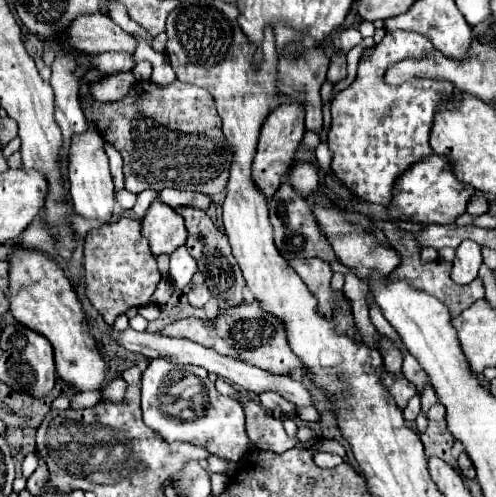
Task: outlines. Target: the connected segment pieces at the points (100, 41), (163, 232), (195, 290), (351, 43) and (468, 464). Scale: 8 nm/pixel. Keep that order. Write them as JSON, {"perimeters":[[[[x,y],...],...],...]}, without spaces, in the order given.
{"perimeters":[[[[106,14],[98,16],[80,16],[76,24],[72,24],[72,44],[76,48],[102,54],[102,52],[126,52],[132,54],[138,46],[138,40],[116,26]]],[[[154,200],[142,220],[142,236],[150,244],[154,256],[170,256],[176,248],[186,244],[184,220],[164,202]]],[[[204,282],[192,284],[192,290],[190,290],[190,294],[188,294],[190,304],[194,304],[194,306],[204,306],[204,304],[208,302],[208,298],[210,298],[210,290],[206,288]]],[[[348,28],[344,32],[334,34],[331,39],[336,52],[350,52],[354,46],[362,46],[364,40],[356,28]]],[[[462,452],[462,454],[458,456],[458,466],[460,466],[460,470],[462,470],[464,476],[468,476],[468,478],[476,478],[476,468],[474,468],[474,464],[472,464],[472,460],[468,458],[466,452]]]]}

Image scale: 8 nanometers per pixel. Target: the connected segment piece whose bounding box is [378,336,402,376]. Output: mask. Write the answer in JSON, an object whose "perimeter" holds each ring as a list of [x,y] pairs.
{"perimeter":[[[384,336],[380,338],[380,348],[378,350],[384,356],[384,370],[388,374],[396,374],[396,376],[402,374],[402,354],[396,348],[392,348],[392,344],[388,344],[384,340]]]}

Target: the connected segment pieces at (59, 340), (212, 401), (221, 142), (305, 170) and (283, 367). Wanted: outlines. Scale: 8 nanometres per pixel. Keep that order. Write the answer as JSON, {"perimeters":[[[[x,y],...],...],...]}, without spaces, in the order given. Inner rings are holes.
{"perimeters":[[[[16,250],[14,256],[10,258],[10,310],[12,316],[16,318],[16,322],[20,322],[22,326],[42,334],[44,338],[48,338],[48,342],[54,348],[54,360],[56,360],[56,372],[58,378],[62,382],[66,382],[74,392],[100,392],[106,384],[106,362],[102,358],[102,352],[94,340],[94,336],[88,330],[88,320],[84,316],[82,304],[76,296],[76,290],[72,288],[72,284],[68,284],[68,278],[64,276],[64,272],[60,272],[60,268],[56,268],[56,264],[52,264],[52,260],[48,260],[48,256],[40,256],[40,252],[20,252]]],[[[152,360],[148,364],[148,368],[142,374],[142,416],[144,416],[144,424],[148,428],[152,428],[154,432],[158,432],[162,436],[164,442],[172,444],[172,442],[186,442],[186,444],[194,444],[194,446],[202,446],[206,448],[210,454],[218,454],[222,458],[228,458],[232,462],[238,462],[240,456],[244,456],[246,452],[246,444],[248,444],[248,434],[246,434],[246,426],[244,426],[244,410],[240,404],[236,404],[236,400],[222,396],[214,382],[208,380],[208,374],[204,368],[200,366],[192,366],[192,364],[172,364],[168,360]]],[[[178,80],[166,88],[160,88],[152,82],[136,82],[130,94],[112,104],[98,104],[92,102],[92,116],[90,116],[104,140],[108,140],[124,158],[126,164],[126,188],[134,194],[152,188],[178,188],[178,190],[192,190],[214,196],[224,190],[228,182],[228,164],[232,162],[232,150],[222,136],[220,116],[216,112],[212,96],[204,92],[204,88],[196,88],[190,84],[180,84]]],[[[298,164],[290,170],[290,184],[302,194],[302,196],[308,196],[312,192],[318,192],[320,190],[320,176],[318,176],[318,170],[312,166],[312,164]]],[[[258,300],[242,302],[240,306],[226,306],[220,310],[220,314],[214,320],[200,320],[200,318],[182,318],[172,324],[168,324],[162,332],[162,336],[170,338],[186,338],[192,342],[198,342],[202,346],[214,348],[218,354],[236,358],[240,362],[246,362],[250,366],[258,366],[272,374],[294,374],[300,372],[302,376],[310,378],[306,372],[302,360],[292,352],[288,338],[286,338],[286,326],[282,320],[278,320],[274,314],[262,310]]]]}

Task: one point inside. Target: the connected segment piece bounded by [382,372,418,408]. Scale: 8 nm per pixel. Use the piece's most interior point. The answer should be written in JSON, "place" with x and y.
{"place":[401,390]}

